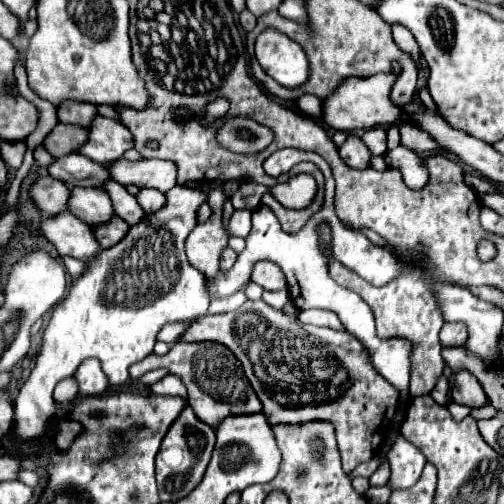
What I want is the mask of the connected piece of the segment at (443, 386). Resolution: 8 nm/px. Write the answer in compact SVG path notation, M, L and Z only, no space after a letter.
M440 375L440 379L436 381L436 387L432 389L432 399L436 403L440 403L440 405L446 405L446 401L448 401L448 389L450 389L448 379L444 379L444 375Z

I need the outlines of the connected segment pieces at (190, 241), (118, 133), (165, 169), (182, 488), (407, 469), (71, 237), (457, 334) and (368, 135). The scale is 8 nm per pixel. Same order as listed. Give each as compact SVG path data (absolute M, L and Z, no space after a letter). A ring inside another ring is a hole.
M214 181L212 193L208 195L208 205L212 207L212 215L206 223L196 225L194 231L186 239L188 261L200 273L218 273L218 259L220 259L222 249L228 243L228 235L220 221L224 201L226 197L220 191L220 181Z
M96 115L96 123L88 127L88 143L84 143L84 147L80 147L78 153L96 163L106 163L120 159L122 153L130 147L132 135L128 127L124 127L116 119Z
M120 159L116 163L106 163L104 167L108 167L108 171L112 171L112 179L122 185L152 187L162 193L166 193L168 189L172 189L176 185L176 165L172 161Z
M186 405L184 411L176 417L176 423L172 423L172 427L168 429L166 437L162 439L160 451L156 455L156 481L158 481L160 501L178 501L186 497L200 483L214 449L214 441L216 437L212 427L198 421L192 407ZM162 451L168 451L172 457L162 457Z
M404 437L396 439L392 451L388 453L388 461L390 461L390 469L392 469L392 477L390 477L392 489L412 487L418 481L418 477L426 465L426 457Z
M60 213L40 219L40 235L46 237L60 255L70 255L88 263L98 255L100 245L92 235L92 227L72 213Z
M444 323L440 331L442 347L462 347L468 339L464 323Z
M372 127L360 133L360 139L370 147L372 155L384 155L386 153L386 131L382 127Z

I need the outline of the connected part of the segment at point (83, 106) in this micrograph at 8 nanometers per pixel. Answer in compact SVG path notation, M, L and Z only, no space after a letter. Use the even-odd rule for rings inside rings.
M64 101L58 107L58 121L62 123L76 123L88 127L96 115L96 105L92 103L78 103L78 101Z

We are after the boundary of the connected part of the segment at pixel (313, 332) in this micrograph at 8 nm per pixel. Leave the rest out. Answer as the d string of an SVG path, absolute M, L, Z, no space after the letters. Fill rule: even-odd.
M260 299L246 301L240 309L224 315L200 317L186 329L182 339L190 343L216 341L230 347L230 351L242 361L246 377L262 403L262 415L268 419L268 423L274 425L328 419L336 427L336 439L342 455L344 473L350 473L356 465L366 463L368 459L372 459L372 455L378 453L384 441L384 427L386 423L392 423L396 413L398 391L372 369L368 353L356 339L352 339L348 331L302 325L296 317L290 317L284 311L276 311Z

